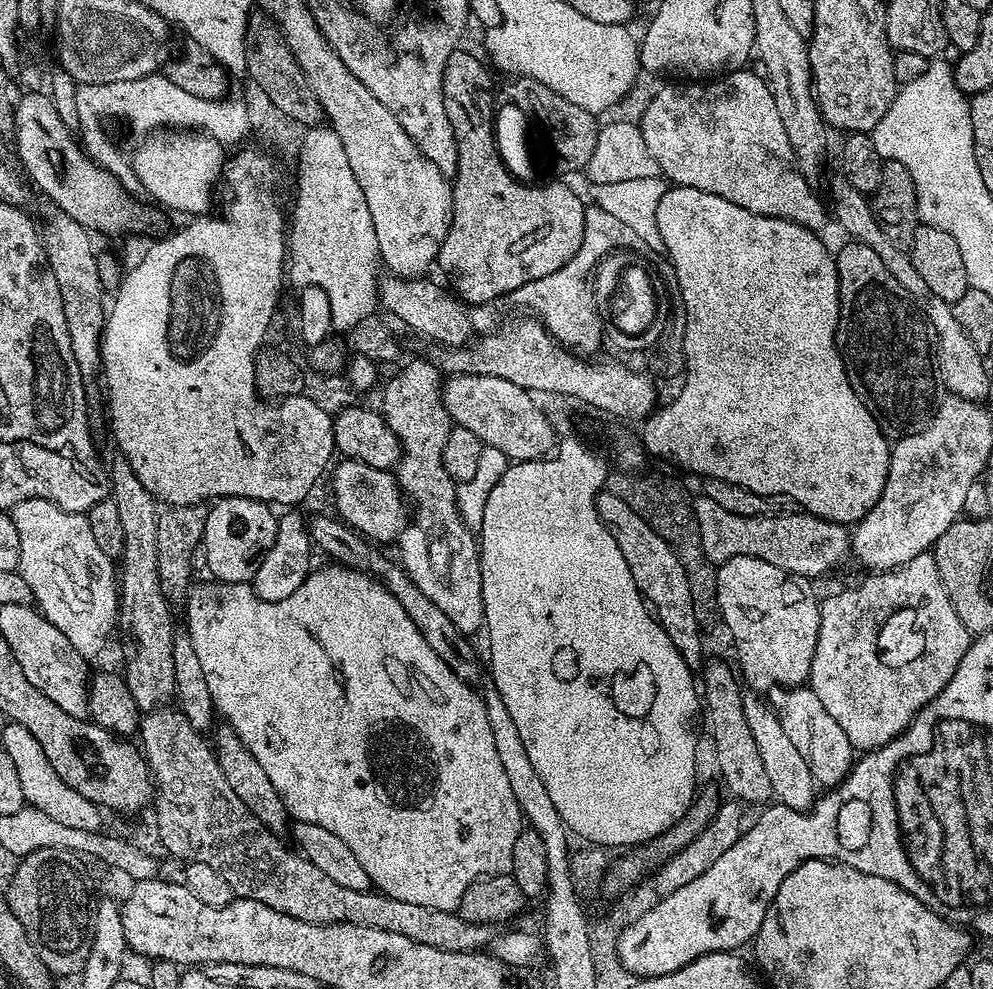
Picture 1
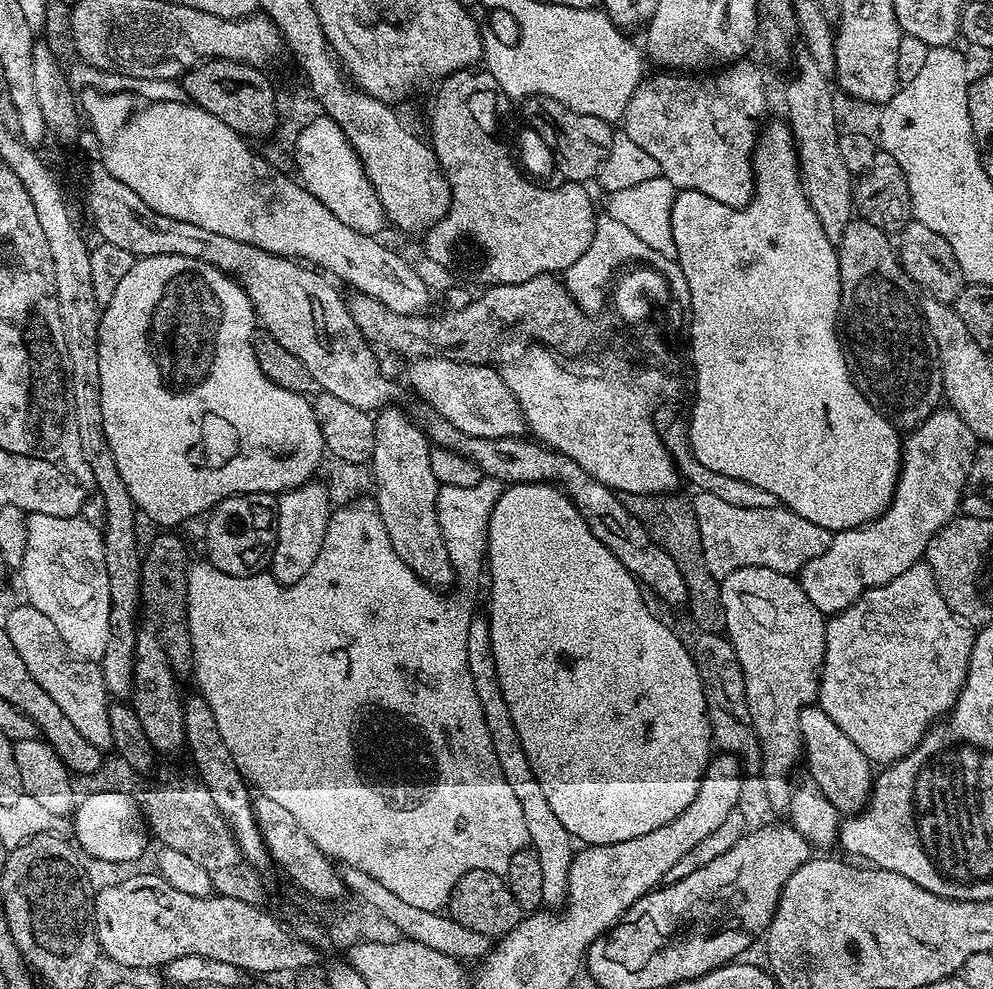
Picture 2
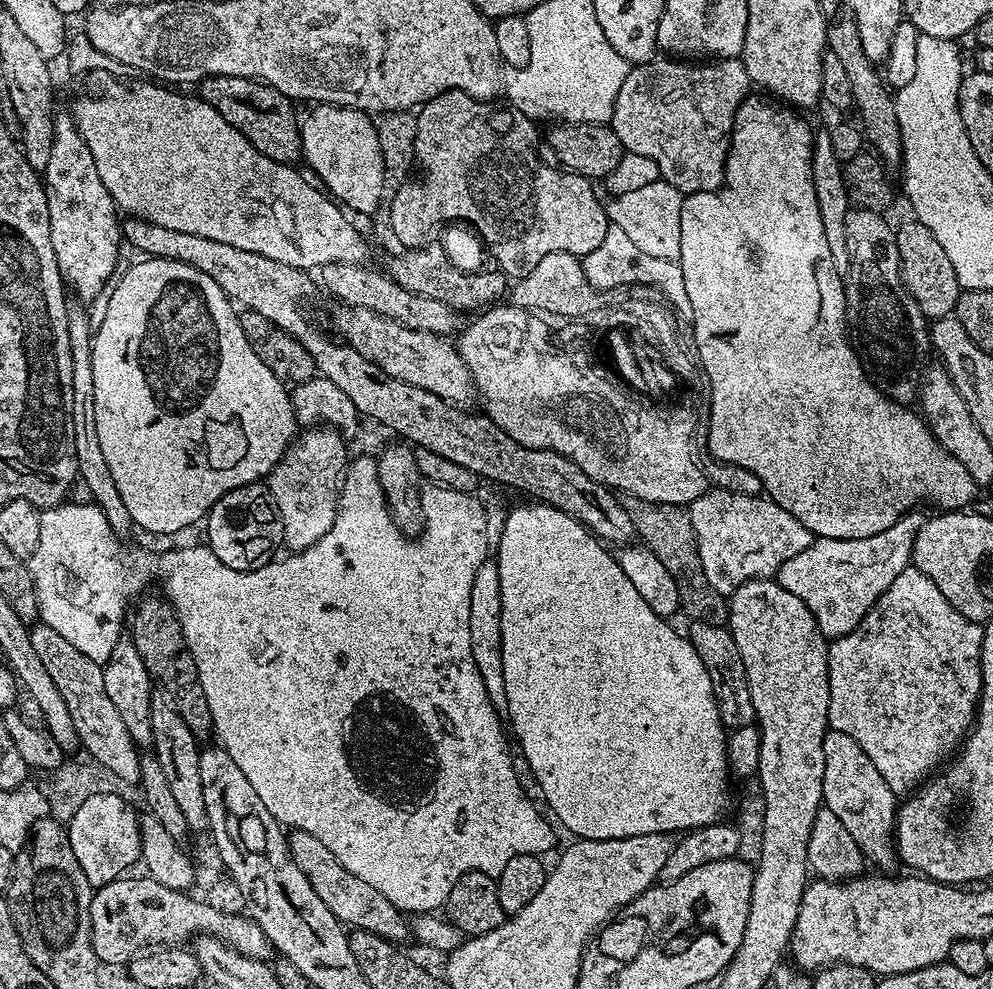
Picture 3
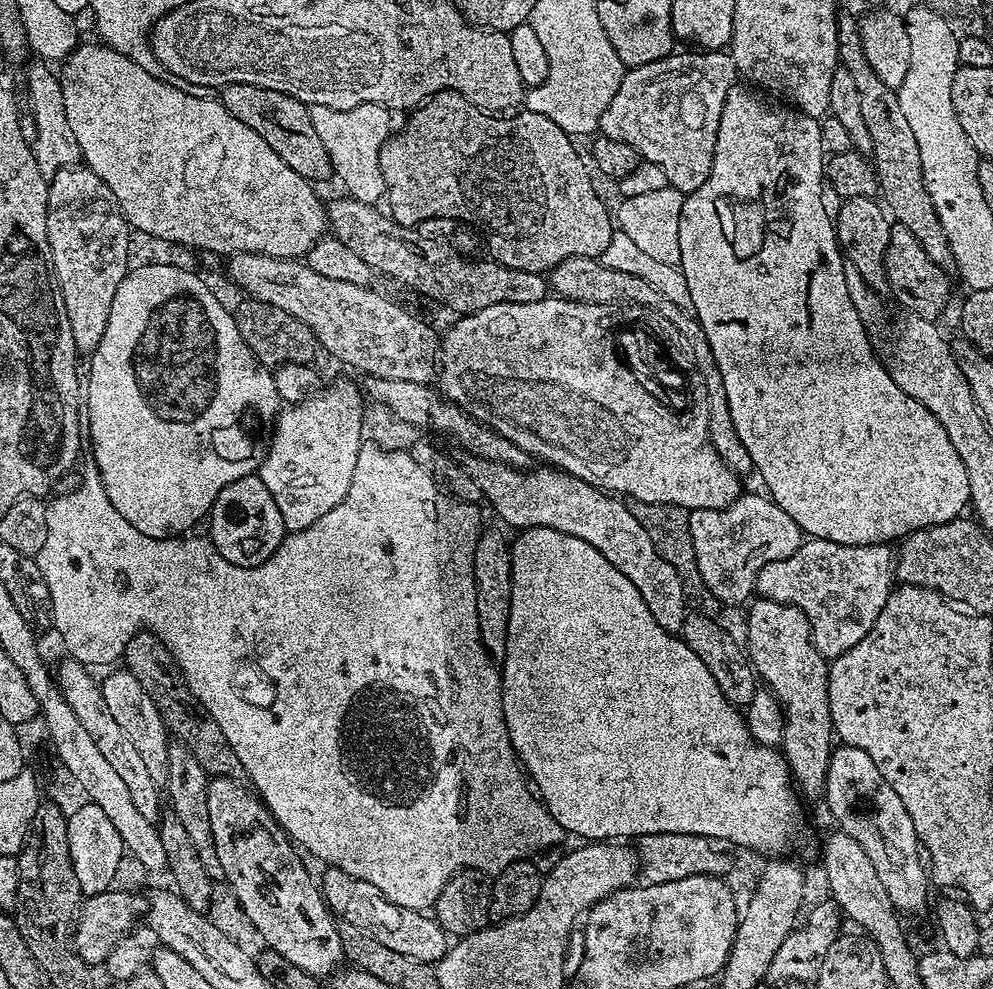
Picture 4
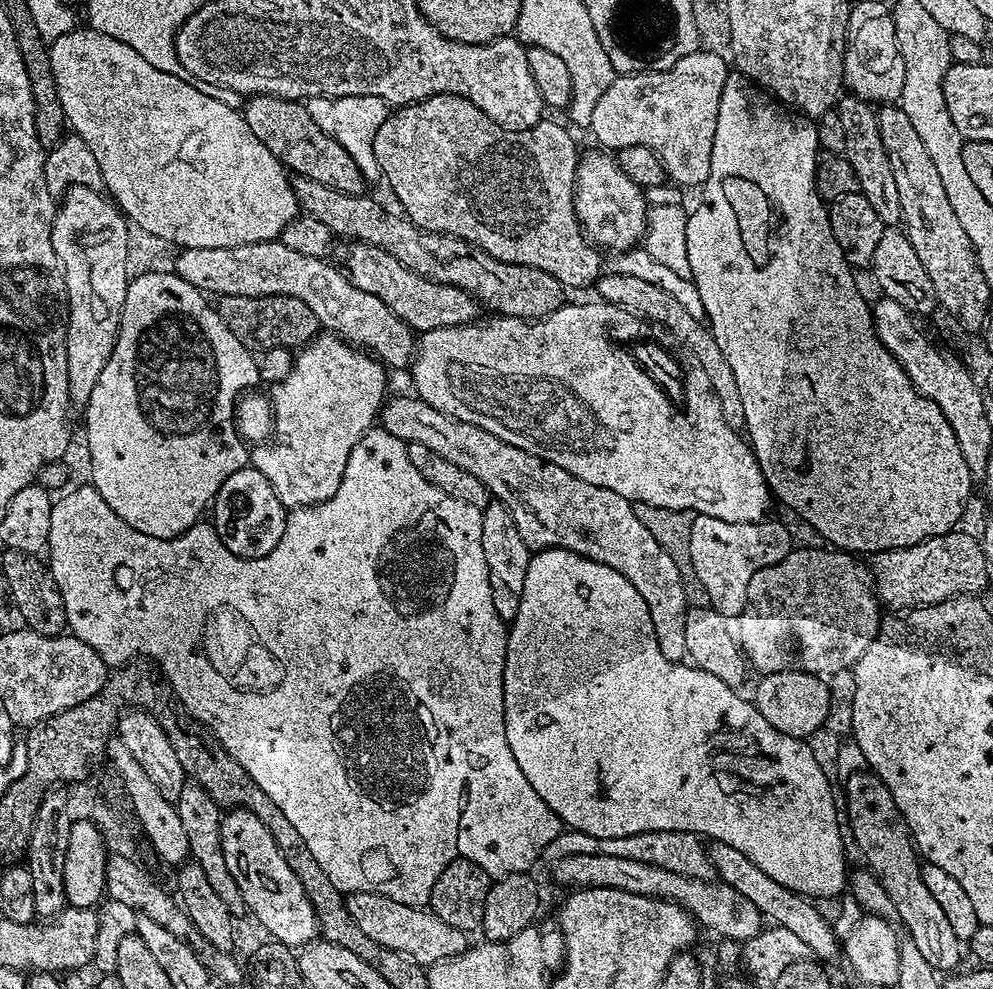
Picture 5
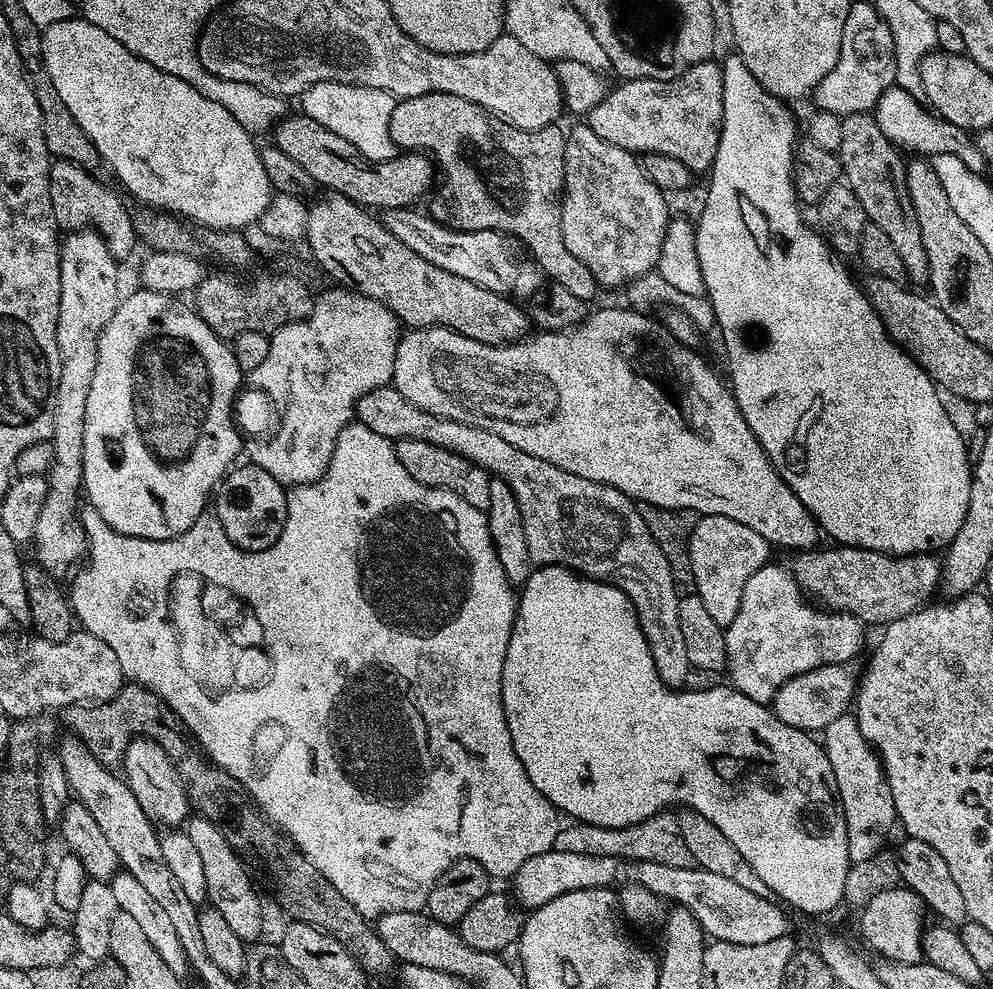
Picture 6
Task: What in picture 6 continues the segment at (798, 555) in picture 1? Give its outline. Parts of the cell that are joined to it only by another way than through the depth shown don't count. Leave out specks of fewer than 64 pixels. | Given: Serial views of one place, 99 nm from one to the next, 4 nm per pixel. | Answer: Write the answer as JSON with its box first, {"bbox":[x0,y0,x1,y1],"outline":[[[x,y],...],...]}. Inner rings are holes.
{"bbox":[690,515,769,629],"outline":[[[701,515],[697,519],[690,534],[690,566],[696,583],[694,594],[720,628],[726,629],[734,622],[738,606],[742,606],[742,590],[746,590],[749,578],[758,574],[763,564],[769,563],[768,551],[769,542],[758,530],[742,526],[742,522],[734,522],[734,518]]]}

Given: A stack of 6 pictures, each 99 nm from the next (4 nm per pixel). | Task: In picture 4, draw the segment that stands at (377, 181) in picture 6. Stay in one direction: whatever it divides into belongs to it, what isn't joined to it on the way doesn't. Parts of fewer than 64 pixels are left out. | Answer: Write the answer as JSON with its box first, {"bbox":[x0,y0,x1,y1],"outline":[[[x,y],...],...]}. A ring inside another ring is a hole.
{"bbox":[219,84,330,182],"outline":[[[226,84],[219,89],[220,103],[238,118],[238,122],[246,122],[258,138],[266,141],[266,146],[290,166],[290,170],[298,170],[302,178],[309,182],[324,180],[330,176],[328,155],[322,146],[322,138],[314,131],[314,122],[310,122],[309,105],[303,104],[298,98],[290,98],[290,94],[282,94],[278,90],[266,90],[249,84]]]}

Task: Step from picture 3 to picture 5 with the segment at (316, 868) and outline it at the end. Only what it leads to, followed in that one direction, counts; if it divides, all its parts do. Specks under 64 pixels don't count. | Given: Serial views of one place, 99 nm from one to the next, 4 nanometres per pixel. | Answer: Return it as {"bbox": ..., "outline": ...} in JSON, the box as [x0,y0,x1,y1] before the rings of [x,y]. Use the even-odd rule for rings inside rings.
{"bbox":[346,892,470,966],"outline":[[[353,892],[346,903],[354,926],[358,926],[366,938],[374,938],[378,946],[386,946],[386,950],[409,956],[419,964],[427,966],[434,960],[456,956],[470,946],[469,933],[454,930],[454,926],[442,922],[442,918],[435,916],[427,907],[406,906],[402,902],[394,902],[394,898],[373,892]]]}

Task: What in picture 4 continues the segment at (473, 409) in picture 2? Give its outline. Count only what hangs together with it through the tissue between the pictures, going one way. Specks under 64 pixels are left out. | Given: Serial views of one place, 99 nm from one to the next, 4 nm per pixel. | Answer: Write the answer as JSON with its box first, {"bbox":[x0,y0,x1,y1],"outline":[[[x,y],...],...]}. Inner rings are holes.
{"bbox":[227,252,438,385],"outline":[[[234,252],[227,257],[228,260],[228,276],[237,284],[253,300],[261,300],[270,306],[278,306],[278,310],[286,310],[286,314],[294,314],[294,318],[298,318],[302,322],[306,322],[306,326],[310,326],[310,330],[314,334],[317,345],[321,349],[324,348],[336,360],[341,360],[348,368],[353,368],[356,372],[364,372],[365,377],[373,376],[374,378],[390,378],[394,382],[418,382],[419,384],[431,385],[438,376],[438,332],[431,328],[424,320],[419,320],[412,312],[407,312],[400,304],[395,304],[392,300],[387,300],[380,292],[375,292],[375,287],[354,286],[354,282],[336,282],[334,278],[325,278],[322,274],[318,274],[318,270],[310,270],[310,266],[303,259],[287,260],[286,258],[274,258],[266,254],[258,254],[257,252]]]}

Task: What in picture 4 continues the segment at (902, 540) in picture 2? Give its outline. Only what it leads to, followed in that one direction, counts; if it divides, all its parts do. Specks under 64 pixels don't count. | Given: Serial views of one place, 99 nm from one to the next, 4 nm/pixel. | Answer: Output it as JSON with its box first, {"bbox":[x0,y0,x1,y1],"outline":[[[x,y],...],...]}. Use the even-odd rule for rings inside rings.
{"bbox":[756,539,894,662],"outline":[[[805,539],[790,558],[782,558],[782,562],[770,562],[762,566],[756,579],[756,592],[765,600],[795,604],[798,610],[808,615],[812,624],[812,641],[831,662],[846,654],[862,638],[870,634],[874,622],[878,622],[878,614],[882,614],[882,606],[886,606],[888,595],[894,591],[894,552],[887,544],[867,544],[866,546],[846,546],[829,540]]]}

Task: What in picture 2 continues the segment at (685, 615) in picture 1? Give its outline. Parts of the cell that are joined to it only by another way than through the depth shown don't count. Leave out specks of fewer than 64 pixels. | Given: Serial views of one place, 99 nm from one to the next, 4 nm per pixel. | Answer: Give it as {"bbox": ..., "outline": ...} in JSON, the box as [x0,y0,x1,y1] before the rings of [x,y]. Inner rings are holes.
{"bbox":[422,411,687,608],"outline":[[[429,411],[427,415],[428,417],[422,420],[422,427],[435,447],[449,448],[470,458],[480,467],[485,477],[499,480],[504,486],[509,484],[559,486],[564,495],[572,500],[578,514],[582,514],[586,526],[590,526],[590,534],[594,534],[594,538],[598,538],[598,542],[602,542],[602,546],[606,546],[606,550],[610,550],[610,554],[614,554],[618,562],[622,562],[622,566],[626,566],[626,570],[630,570],[649,593],[652,591],[662,603],[669,604],[672,608],[678,607],[679,604],[680,607],[687,605],[686,578],[682,578],[682,570],[678,570],[674,558],[670,558],[670,554],[666,554],[666,550],[662,550],[662,546],[658,546],[658,542],[650,538],[642,522],[638,522],[638,518],[634,518],[634,514],[626,510],[623,499],[605,484],[586,474],[586,470],[578,466],[578,462],[566,458],[566,454],[555,452],[554,449],[528,438],[518,436],[478,438],[458,430],[454,422],[442,418],[436,412]]]}

